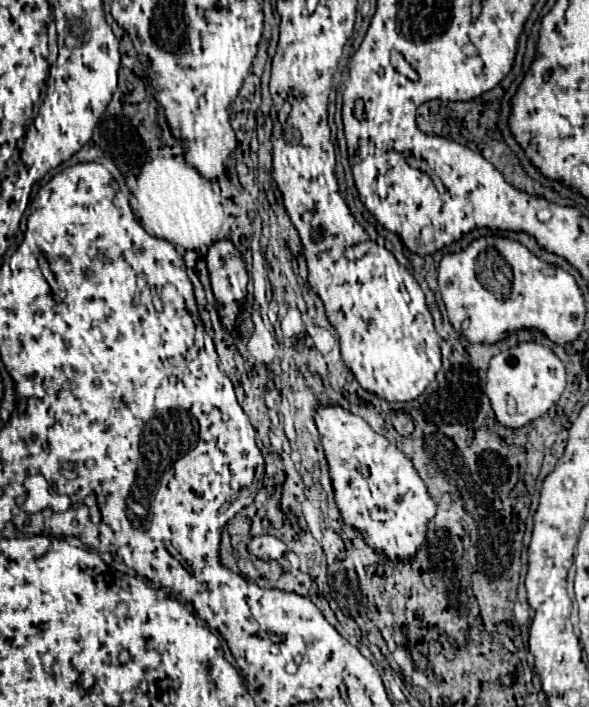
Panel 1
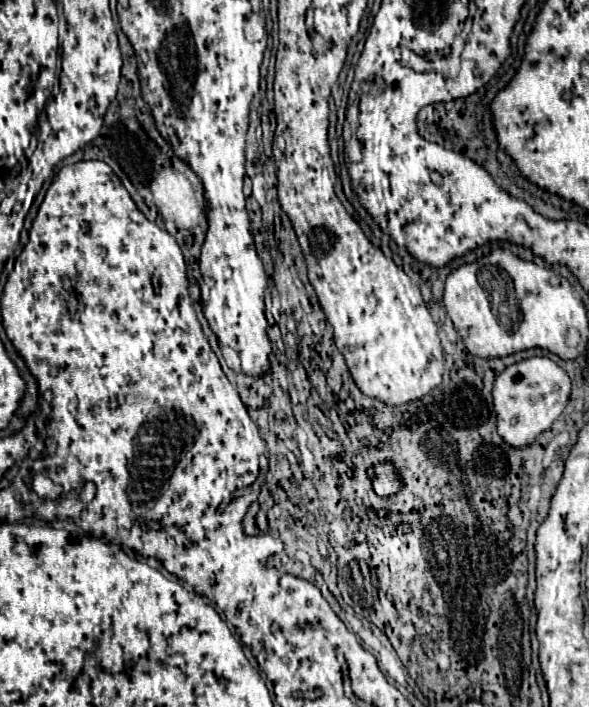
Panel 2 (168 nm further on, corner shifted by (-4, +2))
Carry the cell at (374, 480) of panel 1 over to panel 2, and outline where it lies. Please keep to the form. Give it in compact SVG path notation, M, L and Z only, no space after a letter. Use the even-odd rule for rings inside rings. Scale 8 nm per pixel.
M384 463L384 465L374 467L370 475L374 477L372 487L378 495L392 495L400 487L400 483L394 479L396 477L396 467L392 463Z

